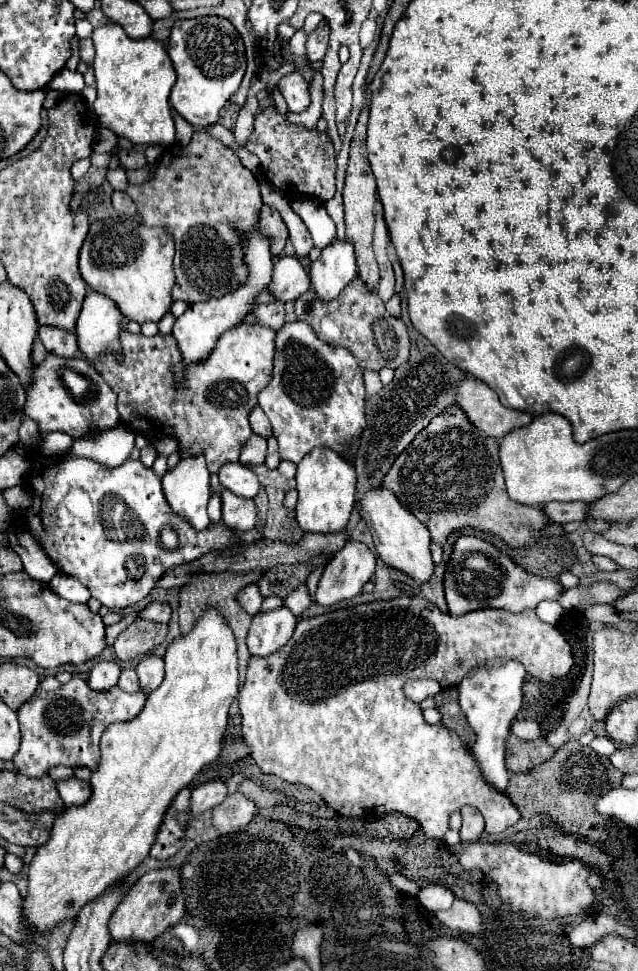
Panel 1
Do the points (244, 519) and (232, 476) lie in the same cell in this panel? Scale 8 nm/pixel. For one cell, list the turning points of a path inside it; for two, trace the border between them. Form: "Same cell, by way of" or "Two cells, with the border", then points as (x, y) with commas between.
Two cells, with the border (223, 489), (231, 490), (232, 492), (234, 492), (234, 494), (237, 494), (238, 496), (243, 496), (244, 498), (254, 499)

